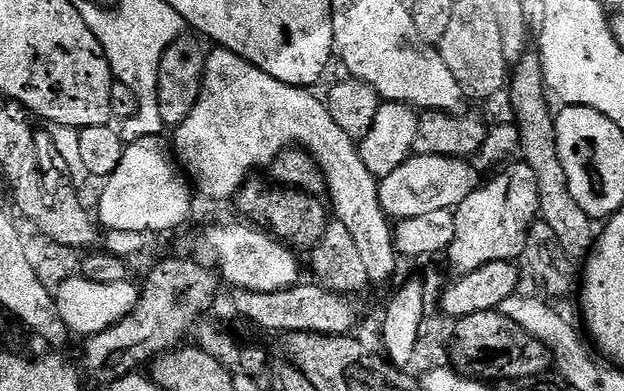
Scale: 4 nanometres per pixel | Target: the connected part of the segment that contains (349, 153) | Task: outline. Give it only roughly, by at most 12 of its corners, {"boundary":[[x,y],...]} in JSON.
{"boundary":[[223,48],[174,154],[235,199],[307,150],[369,283],[398,255],[379,181],[327,101]]}

